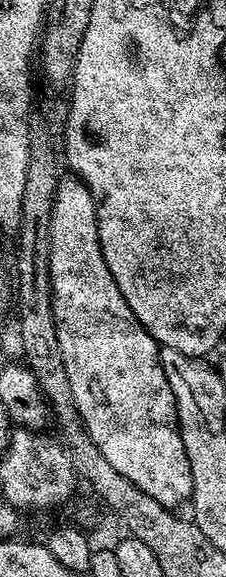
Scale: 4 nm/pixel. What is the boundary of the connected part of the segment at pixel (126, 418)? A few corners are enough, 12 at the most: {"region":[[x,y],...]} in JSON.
{"region":[[61,178],[46,274],[62,365],[102,457],[192,497],[161,346]]}

